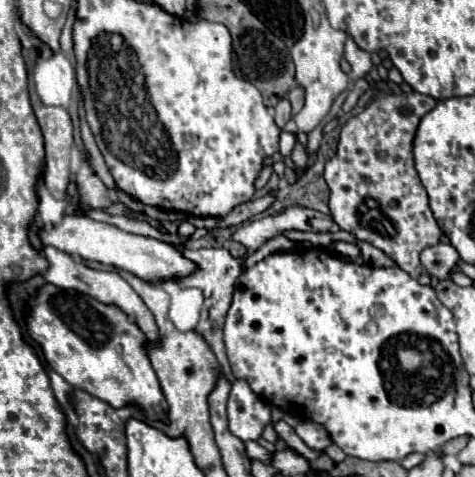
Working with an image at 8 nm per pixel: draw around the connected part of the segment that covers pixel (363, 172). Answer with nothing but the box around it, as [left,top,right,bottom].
[323,93,443,279]

